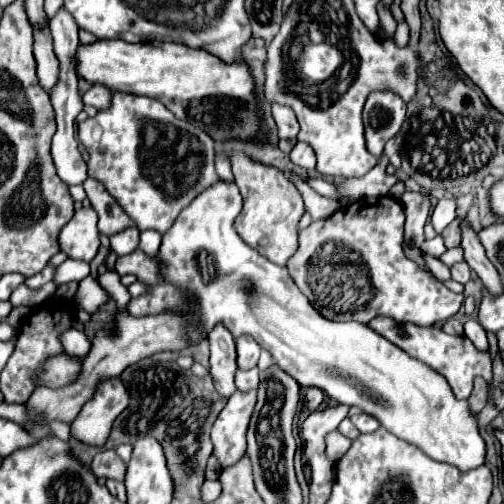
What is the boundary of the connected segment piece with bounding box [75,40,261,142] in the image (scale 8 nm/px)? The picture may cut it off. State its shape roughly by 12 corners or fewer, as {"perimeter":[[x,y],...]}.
{"perimeter":[[175,42],[79,44],[75,72],[215,142],[261,136],[243,62]]}

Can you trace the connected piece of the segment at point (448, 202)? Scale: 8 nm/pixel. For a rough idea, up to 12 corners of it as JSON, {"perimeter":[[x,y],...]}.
{"perimeter":[[443,198],[433,207],[430,221],[441,234],[455,214],[455,200]]}

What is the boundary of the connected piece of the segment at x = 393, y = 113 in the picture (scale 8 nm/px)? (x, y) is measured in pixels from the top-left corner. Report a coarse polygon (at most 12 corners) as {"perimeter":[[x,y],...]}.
{"perimeter":[[373,92],[363,108],[365,146],[373,156],[405,120],[405,102]]}

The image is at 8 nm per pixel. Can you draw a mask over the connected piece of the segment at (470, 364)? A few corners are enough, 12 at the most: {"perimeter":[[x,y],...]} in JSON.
{"perimeter":[[377,316],[371,328],[443,374],[459,400],[491,382],[491,356],[467,336]]}

